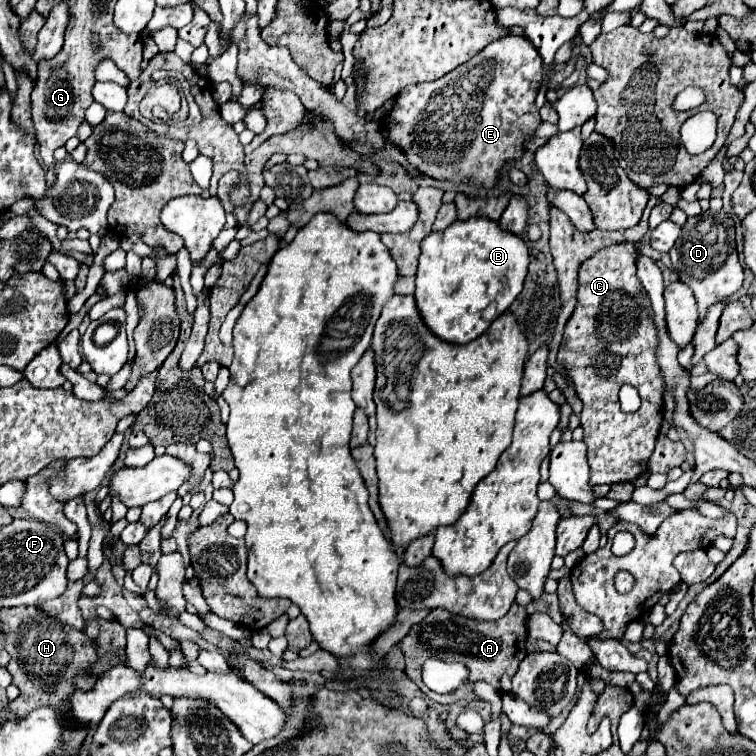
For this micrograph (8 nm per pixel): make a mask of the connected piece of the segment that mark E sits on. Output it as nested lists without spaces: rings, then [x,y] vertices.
[[[503,36],[491,46],[485,46],[475,58],[451,70],[435,82],[423,82],[405,86],[393,98],[391,112],[381,118],[381,126],[387,130],[387,140],[403,150],[407,162],[421,174],[435,180],[467,182],[473,186],[493,188],[499,182],[499,170],[517,158],[525,150],[525,142],[535,136],[541,124],[535,96],[541,84],[541,56],[535,46],[523,36]]]

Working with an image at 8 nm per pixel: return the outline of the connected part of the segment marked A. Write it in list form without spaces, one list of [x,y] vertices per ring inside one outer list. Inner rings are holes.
[[[513,604],[509,608],[509,612],[495,622],[487,622],[487,620],[477,622],[471,618],[451,614],[447,610],[433,610],[425,620],[421,620],[419,624],[415,624],[411,628],[411,632],[401,640],[399,646],[401,646],[405,660],[407,660],[405,674],[431,700],[449,706],[457,700],[481,700],[473,692],[473,682],[479,682],[479,680],[489,682],[499,694],[509,694],[511,692],[511,678],[513,678],[519,662],[527,656],[525,642],[527,642],[527,612],[525,612],[525,606]],[[427,658],[437,658],[443,662],[463,662],[469,668],[467,684],[463,684],[457,692],[453,692],[449,696],[441,696],[441,694],[435,694],[435,692],[423,688],[421,664]]]

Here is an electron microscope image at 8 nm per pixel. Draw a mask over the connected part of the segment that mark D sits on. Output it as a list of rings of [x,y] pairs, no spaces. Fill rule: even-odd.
[[[705,210],[699,216],[689,216],[687,222],[681,226],[679,242],[675,242],[675,246],[669,250],[669,256],[673,268],[677,268],[679,280],[693,288],[701,318],[711,304],[729,298],[743,284],[743,268],[737,260],[735,246],[735,226],[731,214],[727,214],[725,210]]]

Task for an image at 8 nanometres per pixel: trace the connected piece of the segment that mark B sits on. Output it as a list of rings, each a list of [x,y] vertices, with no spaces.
[[[473,216],[465,222],[455,220],[447,230],[431,232],[423,240],[419,268],[415,274],[415,306],[419,316],[423,318],[425,326],[429,326],[429,330],[441,340],[447,340],[449,344],[467,344],[479,338],[491,326],[491,322],[513,304],[523,288],[527,266],[527,244],[519,236],[501,230],[499,224],[489,218]]]

